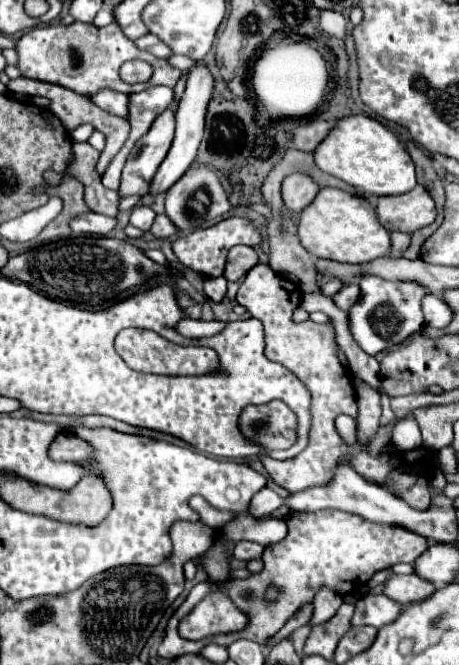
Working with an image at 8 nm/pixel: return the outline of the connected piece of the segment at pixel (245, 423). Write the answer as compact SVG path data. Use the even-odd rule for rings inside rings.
M282 402L246 406L240 414L240 432L244 438L270 450L286 450L296 442L296 414ZM258 422L262 422L261 427Z

